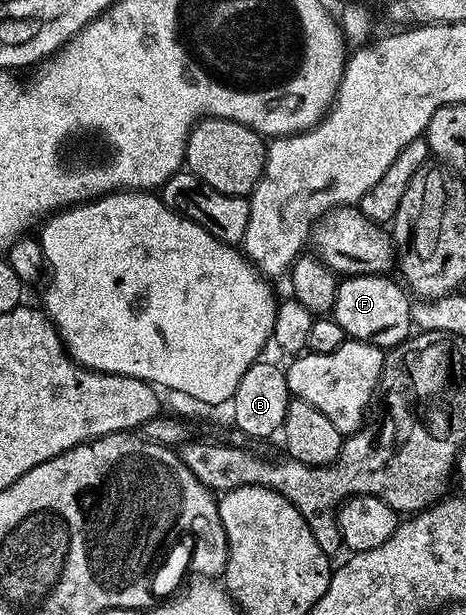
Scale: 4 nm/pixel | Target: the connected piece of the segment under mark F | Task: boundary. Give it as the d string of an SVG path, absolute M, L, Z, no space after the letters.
M373 273L372 275L342 277L339 280L332 316L336 323L340 323L340 327L345 331L347 338L355 341L367 341L376 347L389 351L395 345L399 345L401 341L405 341L407 337L411 336L410 301L412 302L412 297L397 280L394 282L392 278L393 276L390 275Z

